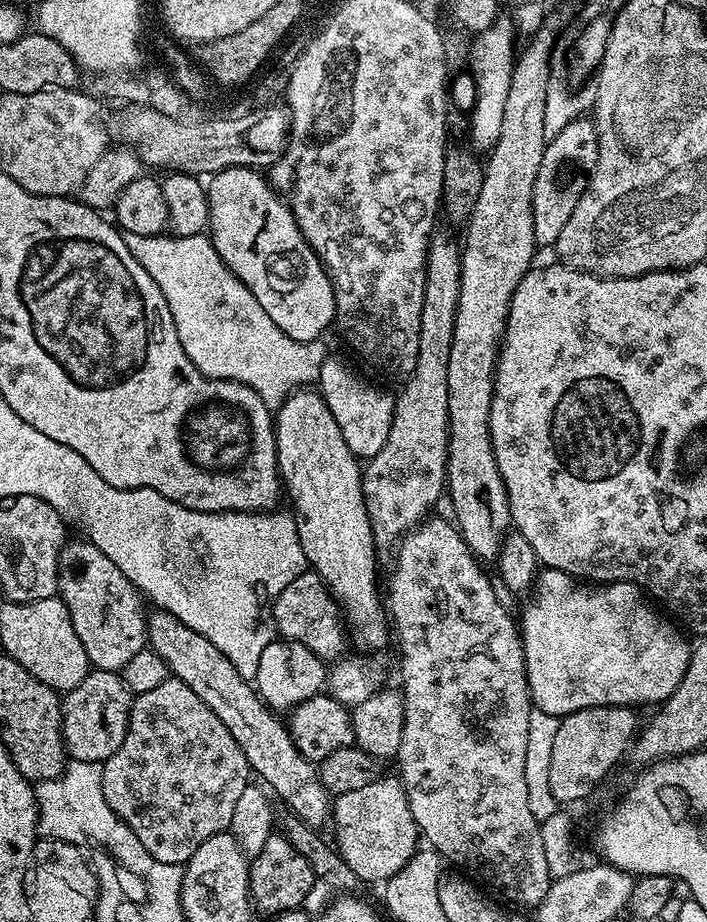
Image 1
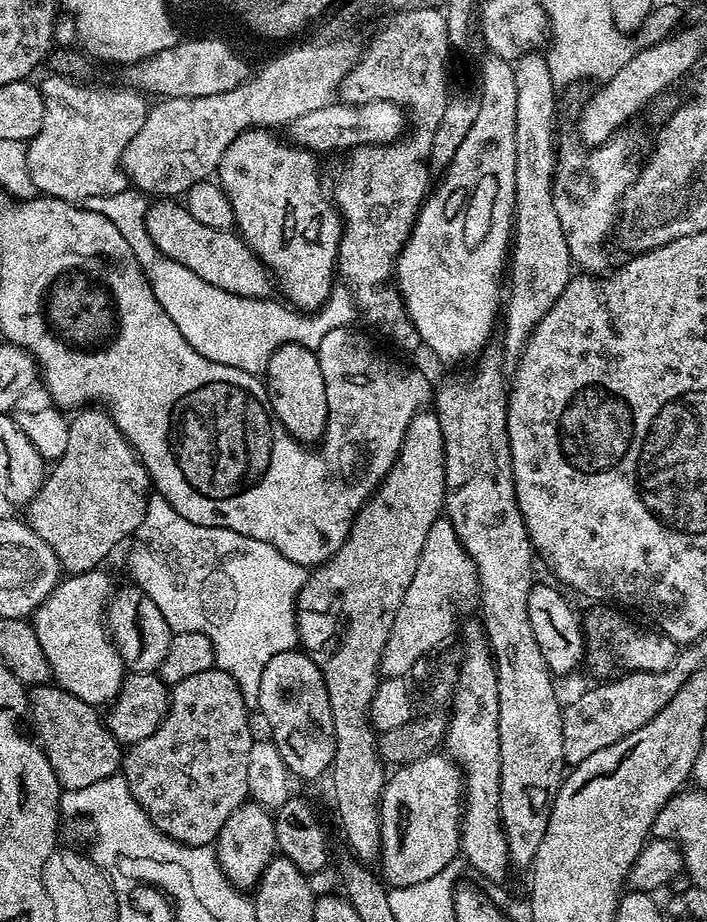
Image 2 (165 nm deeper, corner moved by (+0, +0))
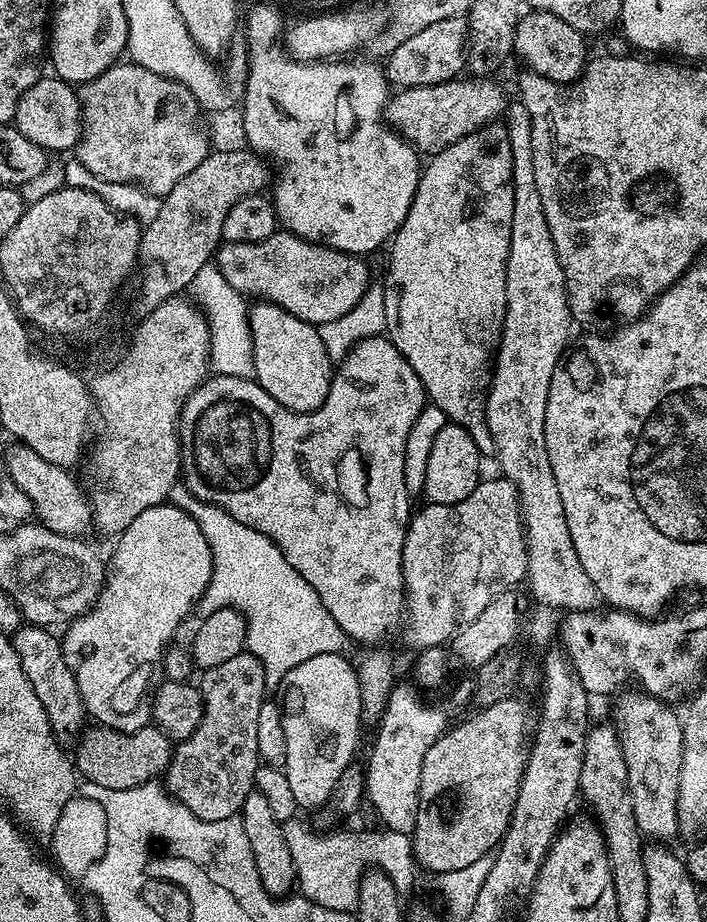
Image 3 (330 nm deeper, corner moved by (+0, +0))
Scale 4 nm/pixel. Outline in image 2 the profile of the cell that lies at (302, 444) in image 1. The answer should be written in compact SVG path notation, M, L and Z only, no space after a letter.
M284 344L272 351L268 359L266 387L270 406L282 426L301 444L315 445L324 436L328 425L326 382L322 378L320 357L301 344Z

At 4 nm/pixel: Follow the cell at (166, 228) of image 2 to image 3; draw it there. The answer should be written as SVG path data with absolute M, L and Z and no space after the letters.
M278 230L270 234L270 238L262 238L262 242L224 242L216 249L214 255L215 267L220 269L222 278L234 286L245 298L255 298L260 302L282 306L294 318L302 318L302 322L317 326L332 322L336 318L357 306L359 299L366 294L370 285L368 268L359 256L351 256L348 252L339 252L327 248L325 244L312 244L287 230Z

